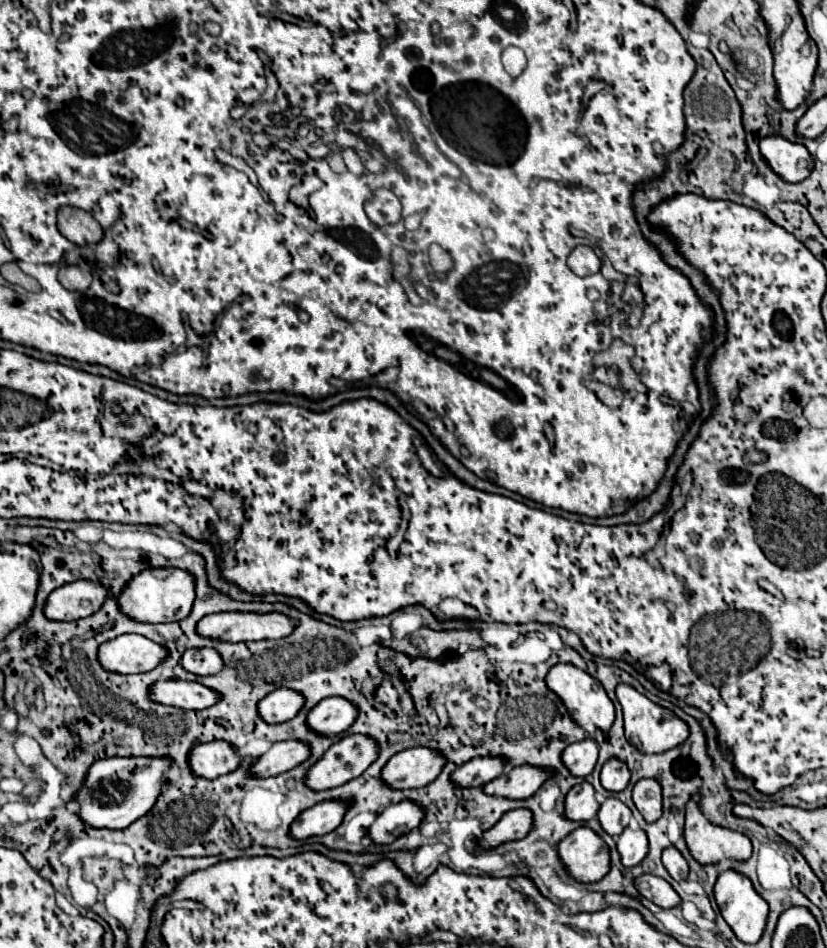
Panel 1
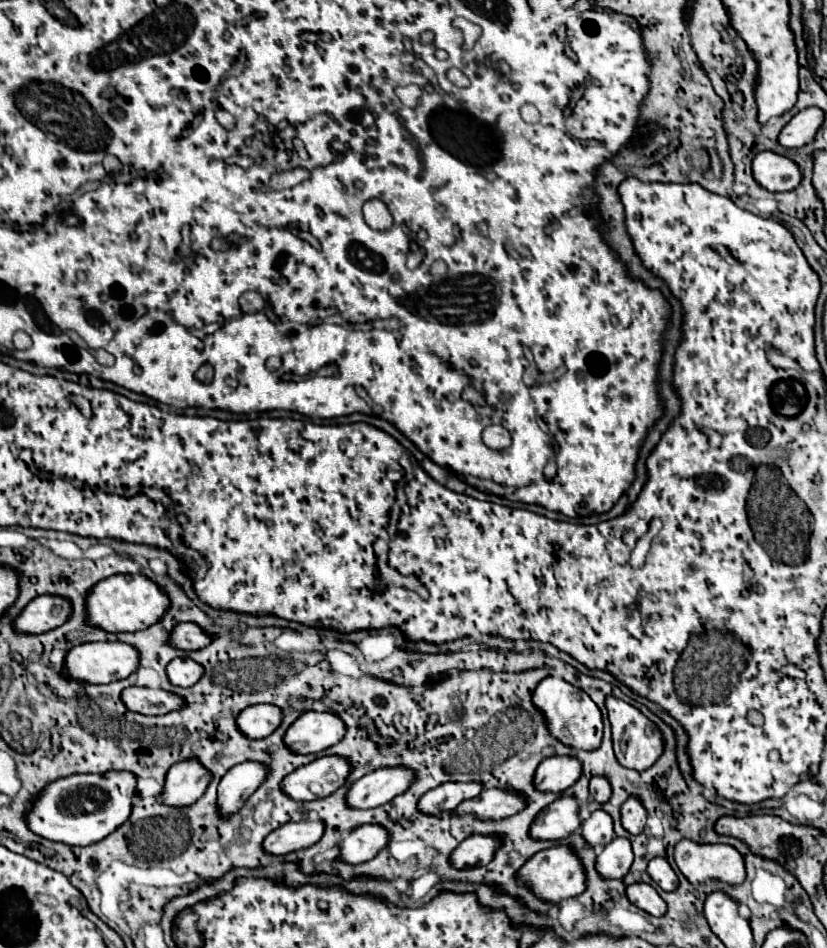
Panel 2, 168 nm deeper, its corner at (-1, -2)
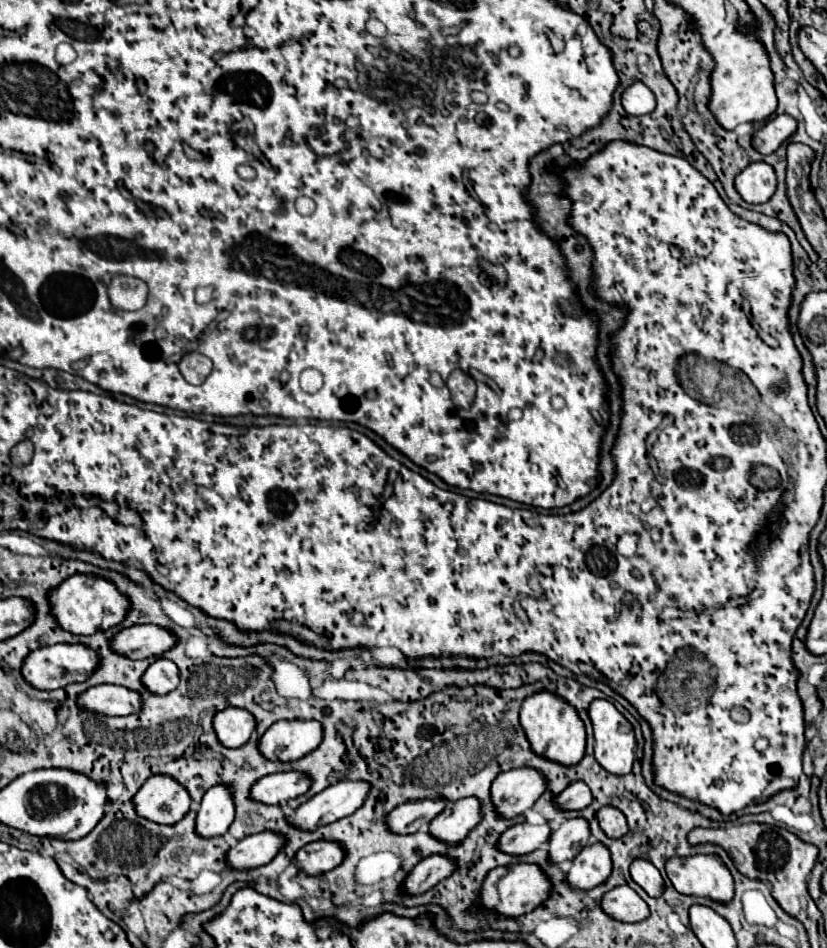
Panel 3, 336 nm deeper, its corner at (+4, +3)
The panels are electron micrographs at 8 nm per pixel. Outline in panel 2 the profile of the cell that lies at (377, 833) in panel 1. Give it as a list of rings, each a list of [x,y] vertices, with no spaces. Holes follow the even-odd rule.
[[[360,825],[340,843],[340,857],[352,865],[370,861],[390,841],[390,833],[382,825]]]

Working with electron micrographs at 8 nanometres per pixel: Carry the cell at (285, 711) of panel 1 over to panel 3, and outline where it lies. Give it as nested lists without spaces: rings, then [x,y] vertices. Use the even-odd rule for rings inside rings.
[[[225,708],[213,718],[213,730],[225,748],[239,748],[249,742],[255,730],[255,718],[241,708]]]

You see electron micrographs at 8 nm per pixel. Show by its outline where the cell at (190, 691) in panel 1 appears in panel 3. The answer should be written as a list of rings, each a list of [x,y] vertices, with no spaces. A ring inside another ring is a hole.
[[[97,684],[77,696],[77,708],[103,716],[127,716],[141,710],[139,694],[123,686]]]

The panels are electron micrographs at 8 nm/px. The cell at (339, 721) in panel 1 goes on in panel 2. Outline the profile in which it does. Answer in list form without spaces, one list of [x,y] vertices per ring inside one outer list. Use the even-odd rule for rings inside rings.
[[[306,711],[288,729],[284,741],[296,753],[320,753],[346,735],[346,725],[336,713]]]

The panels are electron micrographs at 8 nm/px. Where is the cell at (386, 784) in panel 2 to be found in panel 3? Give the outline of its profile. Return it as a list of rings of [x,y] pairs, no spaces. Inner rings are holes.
[[[337,782],[317,796],[303,802],[287,822],[295,828],[313,832],[319,826],[331,824],[353,814],[367,798],[369,784],[367,782]]]

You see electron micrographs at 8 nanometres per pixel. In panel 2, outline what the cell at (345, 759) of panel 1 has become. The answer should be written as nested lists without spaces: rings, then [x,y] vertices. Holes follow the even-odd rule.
[[[324,755],[286,775],[282,781],[282,789],[286,791],[286,795],[300,803],[314,801],[320,797],[328,797],[338,787],[342,787],[348,775],[350,761],[346,761],[346,757]]]

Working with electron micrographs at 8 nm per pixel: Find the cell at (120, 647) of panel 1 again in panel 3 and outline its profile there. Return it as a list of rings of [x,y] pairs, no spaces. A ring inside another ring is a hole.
[[[55,644],[55,646],[45,646],[33,650],[27,658],[25,664],[21,664],[21,676],[25,676],[25,682],[31,684],[33,688],[39,690],[55,690],[63,688],[65,684],[71,682],[83,682],[89,678],[89,674],[97,666],[97,654],[83,646],[83,644]]]

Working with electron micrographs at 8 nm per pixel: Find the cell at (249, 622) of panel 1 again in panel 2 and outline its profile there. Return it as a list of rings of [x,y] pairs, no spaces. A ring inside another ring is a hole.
[[[178,623],[170,635],[170,643],[176,649],[184,649],[184,651],[196,651],[196,649],[204,649],[206,645],[210,645],[210,641],[214,641],[212,635],[208,635],[200,625],[196,623]]]

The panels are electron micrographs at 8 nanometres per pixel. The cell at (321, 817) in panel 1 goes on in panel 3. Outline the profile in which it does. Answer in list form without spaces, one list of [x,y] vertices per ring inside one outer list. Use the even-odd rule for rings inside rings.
[[[259,832],[253,836],[247,836],[237,842],[237,846],[229,848],[229,868],[231,870],[251,870],[259,868],[275,858],[275,854],[283,848],[285,840],[283,836],[275,832]]]

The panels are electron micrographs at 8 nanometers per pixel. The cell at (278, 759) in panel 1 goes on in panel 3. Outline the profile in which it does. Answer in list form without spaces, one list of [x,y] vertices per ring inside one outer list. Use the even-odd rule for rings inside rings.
[[[213,786],[205,792],[201,806],[197,810],[195,828],[203,838],[215,838],[227,834],[231,822],[235,818],[235,804],[229,788]]]

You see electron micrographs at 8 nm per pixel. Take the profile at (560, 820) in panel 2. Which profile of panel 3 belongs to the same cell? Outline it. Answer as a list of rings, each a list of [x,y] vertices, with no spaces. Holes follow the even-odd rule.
[[[523,822],[523,824],[515,824],[503,832],[501,840],[497,840],[497,848],[501,848],[501,852],[511,854],[511,856],[523,856],[523,854],[529,854],[529,852],[541,848],[547,840],[549,840],[547,824],[529,826],[527,822]]]

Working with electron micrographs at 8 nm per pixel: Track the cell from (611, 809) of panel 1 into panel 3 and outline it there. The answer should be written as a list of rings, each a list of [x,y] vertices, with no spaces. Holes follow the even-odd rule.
[[[571,818],[561,824],[559,830],[551,832],[549,836],[549,862],[551,864],[561,864],[565,860],[573,860],[577,852],[589,842],[589,824],[583,818]]]

